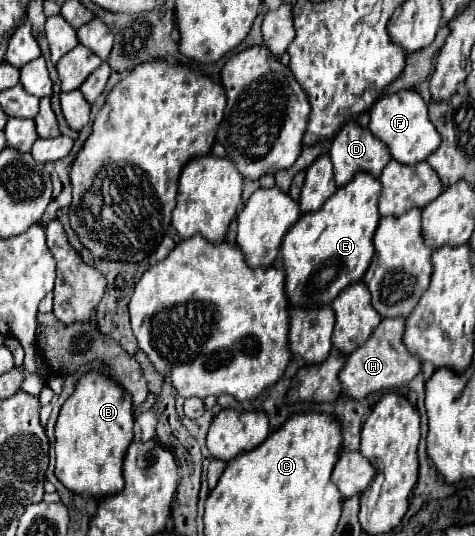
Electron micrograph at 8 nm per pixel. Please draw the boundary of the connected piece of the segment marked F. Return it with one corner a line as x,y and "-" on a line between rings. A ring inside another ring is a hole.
399,90
395,94
381,96
369,114
371,114
369,130
373,132
373,136
377,136
381,142
387,144
391,158
395,158
401,164
423,162
441,144
439,132
427,118
427,102
421,98
417,90

